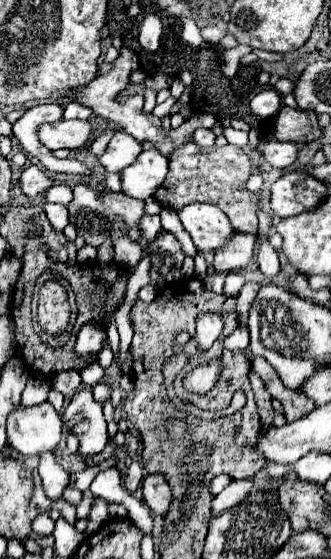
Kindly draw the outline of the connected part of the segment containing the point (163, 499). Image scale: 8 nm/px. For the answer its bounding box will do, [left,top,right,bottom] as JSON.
[141,473,173,515]

